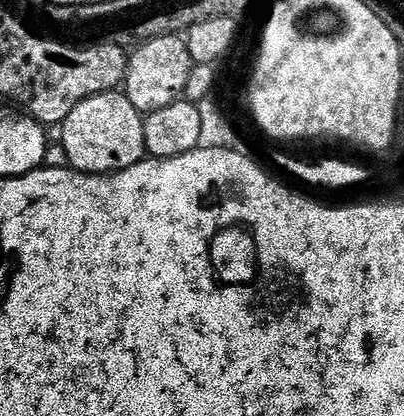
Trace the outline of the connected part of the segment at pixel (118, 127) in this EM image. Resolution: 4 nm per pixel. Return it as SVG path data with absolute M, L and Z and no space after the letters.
M122 90L103 91L100 95L82 99L61 124L66 162L74 170L88 171L90 175L109 175L113 171L129 169L145 157L143 121L144 116Z

